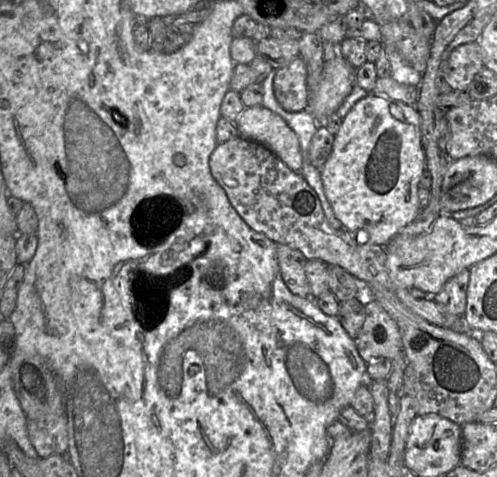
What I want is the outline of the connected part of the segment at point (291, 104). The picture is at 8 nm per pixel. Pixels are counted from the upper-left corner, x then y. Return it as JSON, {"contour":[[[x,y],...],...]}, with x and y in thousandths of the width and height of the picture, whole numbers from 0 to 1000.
{"contour":[[[604,117],[557,145],[549,191],[571,231],[606,235],[620,229],[618,140]]]}

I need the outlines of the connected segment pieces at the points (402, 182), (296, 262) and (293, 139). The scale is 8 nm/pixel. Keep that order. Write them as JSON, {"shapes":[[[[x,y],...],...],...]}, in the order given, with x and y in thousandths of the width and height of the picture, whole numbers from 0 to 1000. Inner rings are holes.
{"shapes":[[[[742,197],[720,210],[690,247],[666,323],[646,352],[646,373],[654,409],[690,478],[714,495],[730,482],[740,491],[736,509],[777,516],[847,442],[841,396],[855,354],[847,243],[839,229],[781,201]]],[[[557,512],[555,547],[567,587],[579,608],[604,625],[628,627],[614,570],[618,551],[614,537],[602,524]]],[[[525,220],[493,224],[469,258],[475,260],[481,287],[531,304],[588,358],[606,365],[604,298],[567,245]]]]}

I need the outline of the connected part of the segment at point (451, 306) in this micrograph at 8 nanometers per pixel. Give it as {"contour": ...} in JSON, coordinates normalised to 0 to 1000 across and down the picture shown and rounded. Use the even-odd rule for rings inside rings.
{"contour":[[[936,564],[905,583],[875,616],[875,631],[903,658],[930,662],[940,633],[946,570]]]}

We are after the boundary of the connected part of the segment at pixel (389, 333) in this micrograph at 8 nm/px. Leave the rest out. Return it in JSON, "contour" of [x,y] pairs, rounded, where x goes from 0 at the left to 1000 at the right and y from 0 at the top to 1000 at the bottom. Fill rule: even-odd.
{"contour":[[[751,627],[732,648],[734,673],[712,711],[726,751],[742,763],[761,751],[789,755],[801,740],[811,740],[801,681],[765,635]]]}

